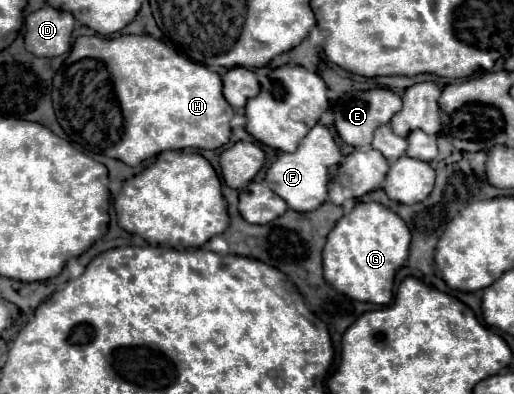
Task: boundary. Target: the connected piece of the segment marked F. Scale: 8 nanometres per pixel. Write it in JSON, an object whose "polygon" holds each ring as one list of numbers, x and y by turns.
{"polygon":[[316,124,298,144,296,152,282,154,268,170,266,184,280,198,286,200,288,208,296,212,314,212,328,200,328,170,338,166,342,160,342,152,336,146,330,130,322,124]]}

